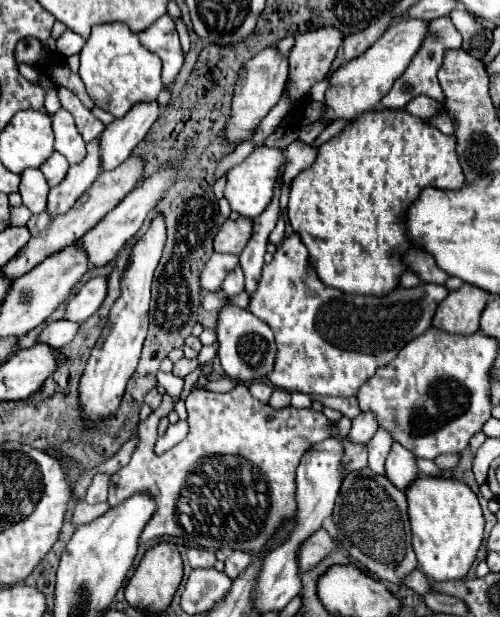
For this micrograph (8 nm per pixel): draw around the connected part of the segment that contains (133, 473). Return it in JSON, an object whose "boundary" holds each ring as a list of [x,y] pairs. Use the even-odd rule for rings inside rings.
{"boundary":[[[236,384],[230,392],[224,392],[224,394],[216,394],[216,392],[208,392],[208,390],[192,390],[192,393],[185,400],[185,405],[189,425],[188,436],[186,436],[180,444],[176,444],[176,446],[170,448],[168,452],[164,452],[162,456],[158,456],[158,454],[154,452],[154,444],[156,444],[156,438],[158,438],[158,422],[160,422],[160,418],[164,418],[164,416],[174,408],[172,396],[164,394],[162,404],[160,404],[156,410],[152,410],[152,414],[150,414],[146,420],[142,420],[142,422],[138,424],[138,446],[136,446],[136,450],[134,450],[134,454],[132,454],[132,460],[130,460],[124,468],[120,468],[116,474],[112,474],[112,480],[110,480],[110,494],[108,494],[110,506],[120,504],[120,500],[128,498],[132,492],[148,490],[148,492],[156,498],[158,508],[156,508],[152,520],[148,522],[148,526],[146,526],[144,532],[142,532],[142,542],[146,542],[146,540],[150,540],[150,538],[156,538],[156,536],[170,534],[170,536],[188,538],[188,542],[194,542],[194,544],[198,544],[198,546],[202,546],[202,548],[208,548],[208,550],[220,550],[220,548],[226,550],[226,548],[230,548],[230,550],[242,550],[242,552],[248,552],[248,554],[252,554],[252,552],[254,552],[254,554],[260,554],[260,552],[268,546],[268,542],[276,536],[276,532],[282,528],[282,524],[286,524],[288,520],[292,520],[292,518],[296,516],[296,506],[298,506],[298,502],[296,502],[296,468],[298,468],[298,462],[300,462],[302,454],[304,454],[312,444],[322,442],[322,440],[326,440],[326,438],[336,438],[334,422],[330,422],[322,412],[316,412],[316,410],[312,410],[312,408],[308,408],[308,410],[298,410],[298,408],[292,408],[292,406],[290,406],[290,408],[284,408],[284,410],[274,410],[274,408],[270,408],[268,404],[260,404],[258,400],[252,398],[252,394],[248,392],[248,386],[246,386],[246,384]]]}

